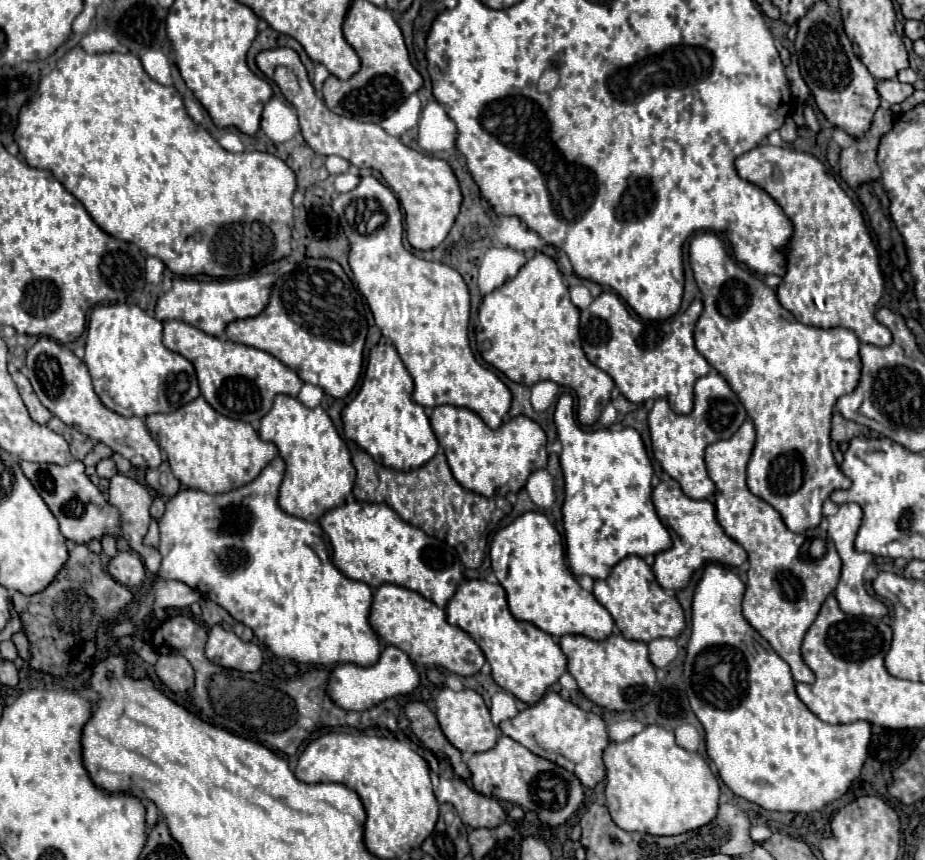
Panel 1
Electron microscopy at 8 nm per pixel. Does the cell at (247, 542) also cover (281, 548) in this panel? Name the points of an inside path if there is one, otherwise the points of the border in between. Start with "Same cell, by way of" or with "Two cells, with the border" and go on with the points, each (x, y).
Same cell, by way of (265, 546)

